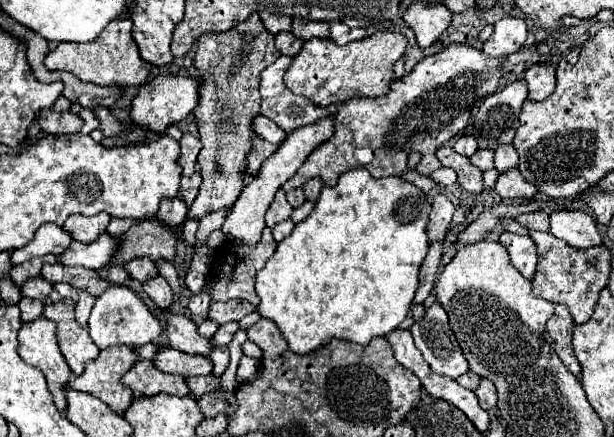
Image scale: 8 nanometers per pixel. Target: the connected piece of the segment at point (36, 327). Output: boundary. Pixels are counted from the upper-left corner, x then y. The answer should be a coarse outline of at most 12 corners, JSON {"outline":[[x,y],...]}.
{"outline":[[43,317],[19,331],[19,355],[43,371],[55,407],[71,369],[59,351],[55,323]]}

